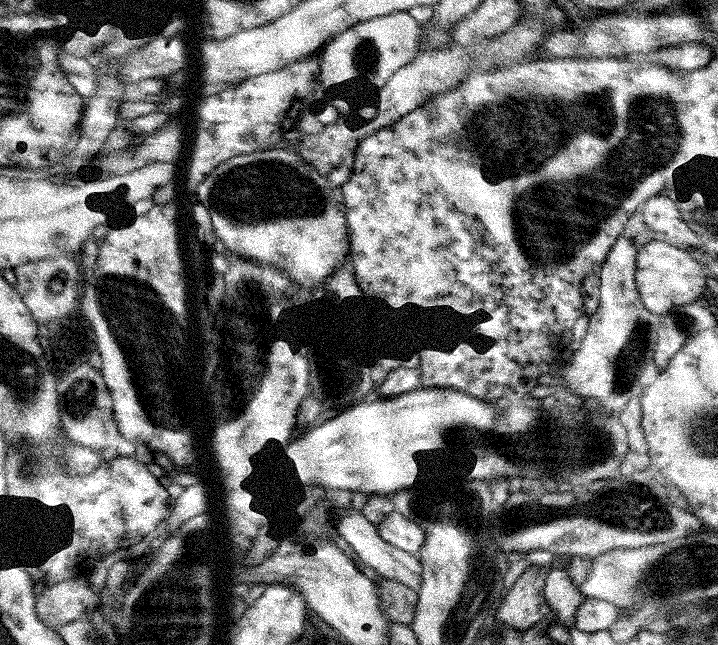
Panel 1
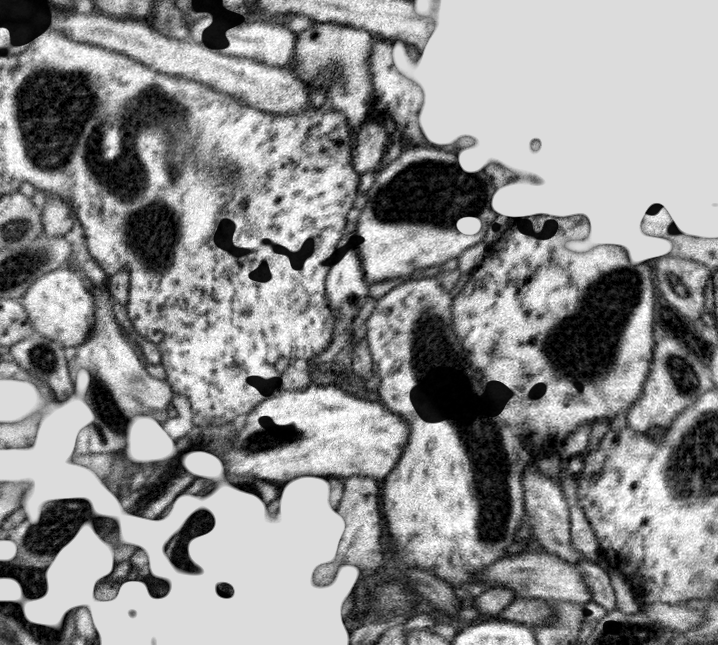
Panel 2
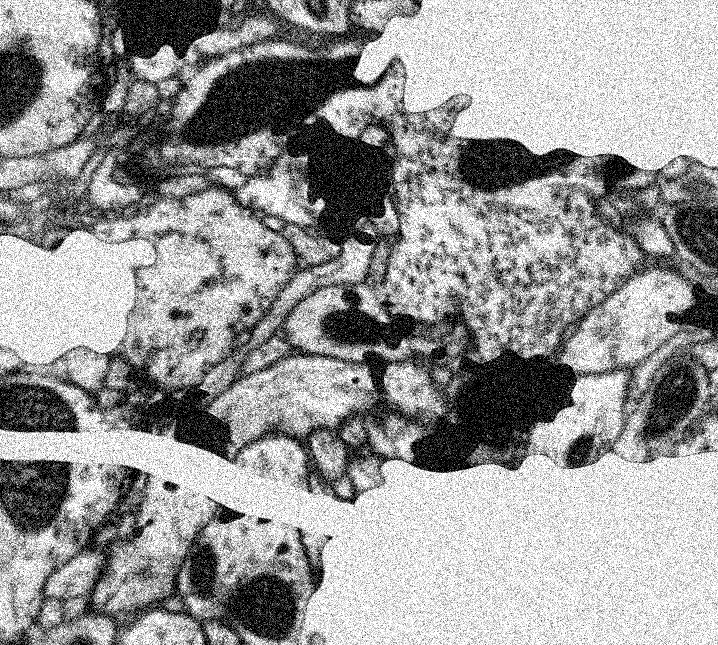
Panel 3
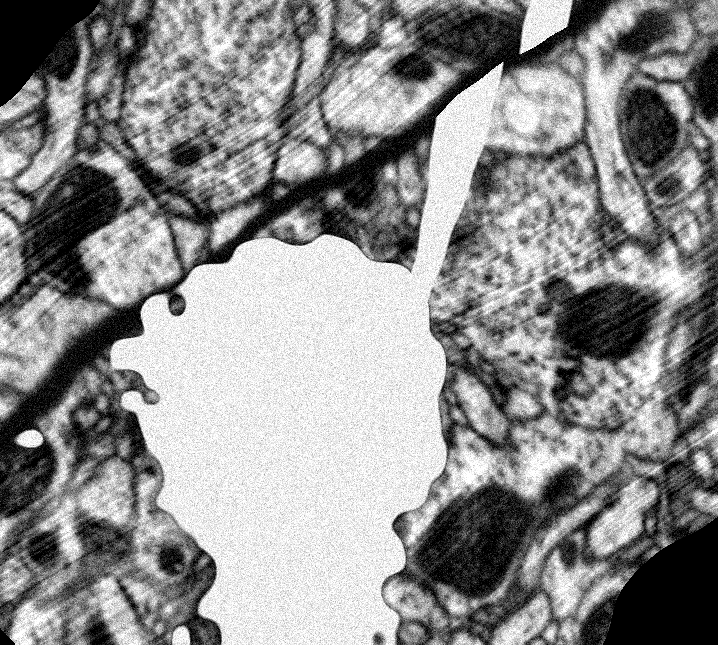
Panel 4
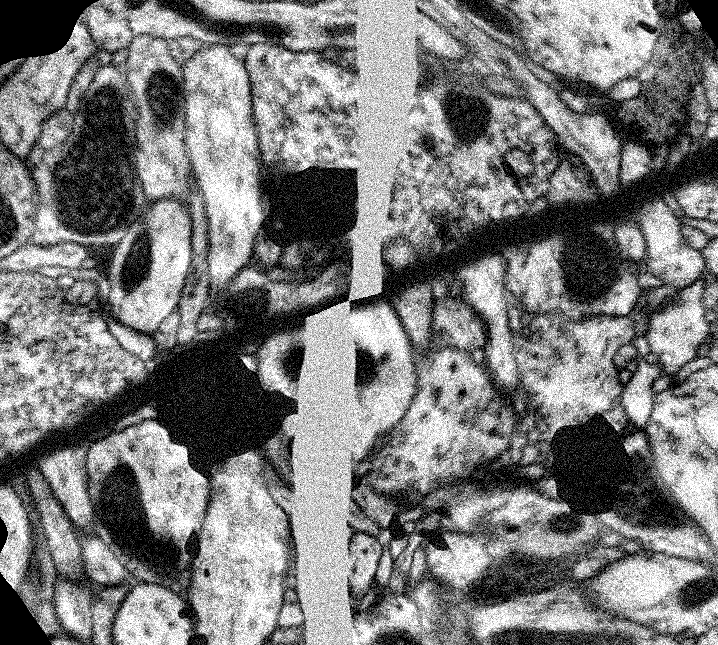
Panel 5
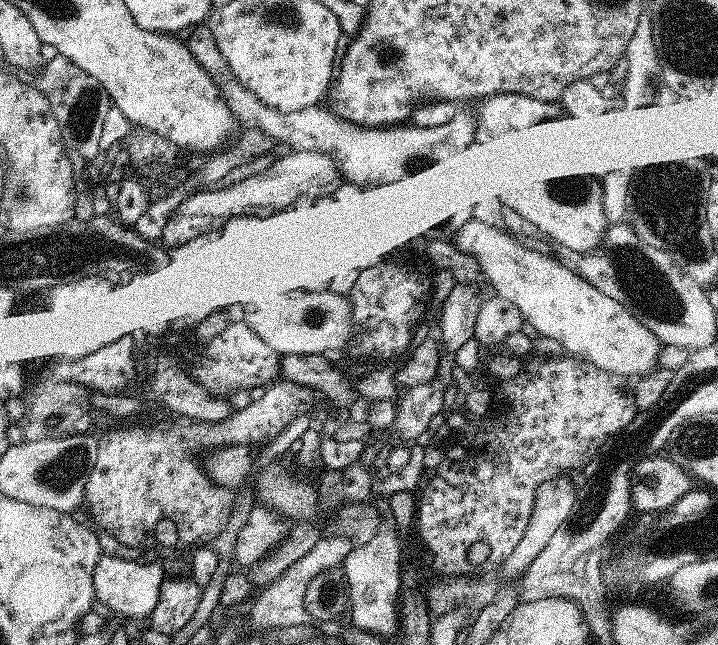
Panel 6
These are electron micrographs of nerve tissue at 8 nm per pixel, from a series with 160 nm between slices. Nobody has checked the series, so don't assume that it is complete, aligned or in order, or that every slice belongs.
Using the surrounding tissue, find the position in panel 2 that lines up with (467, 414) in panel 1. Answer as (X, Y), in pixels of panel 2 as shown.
(244, 430)

